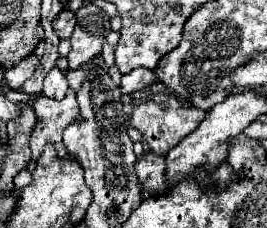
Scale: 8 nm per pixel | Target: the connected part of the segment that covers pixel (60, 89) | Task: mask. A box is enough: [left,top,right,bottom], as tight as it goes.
[43,67,69,99]

